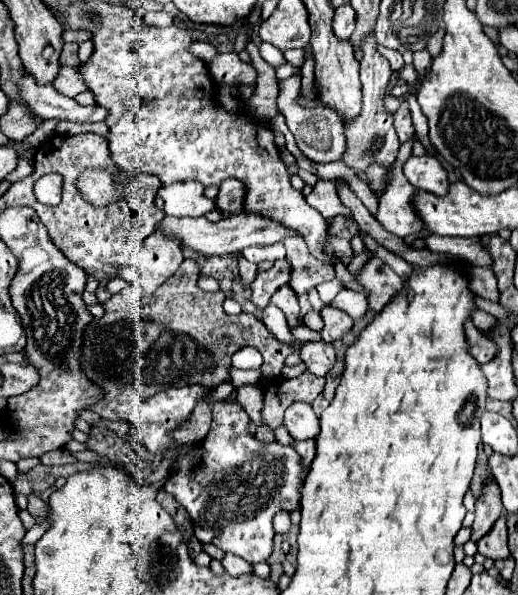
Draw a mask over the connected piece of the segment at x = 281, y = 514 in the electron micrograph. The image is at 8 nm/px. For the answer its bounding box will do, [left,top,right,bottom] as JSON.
[274,511,290,535]

